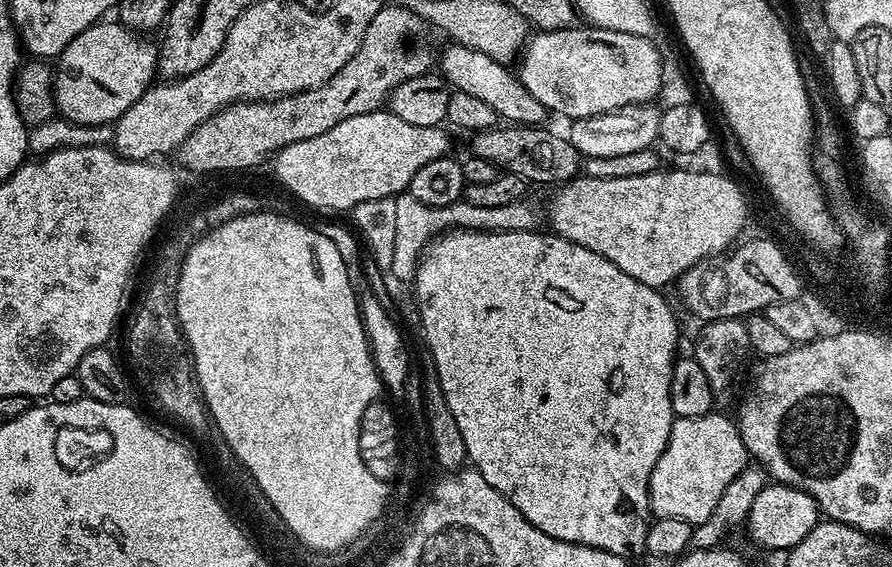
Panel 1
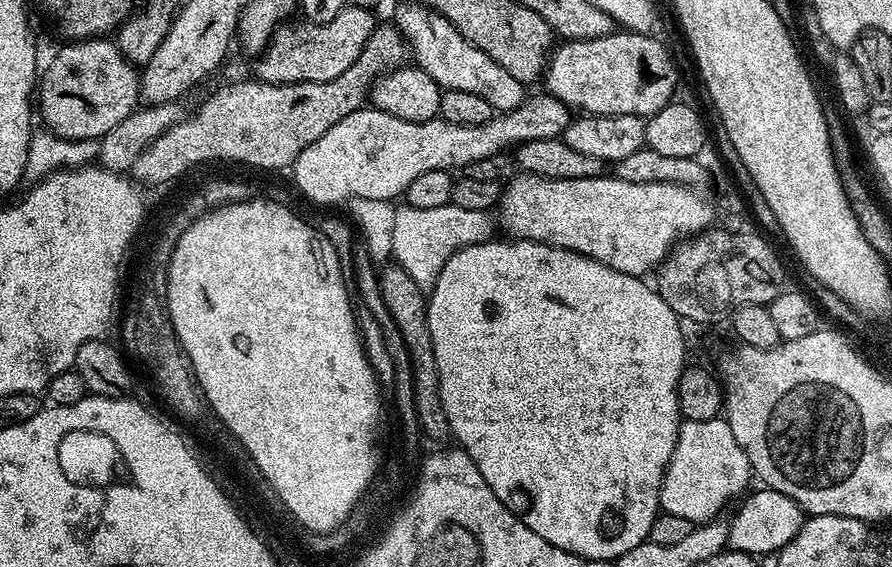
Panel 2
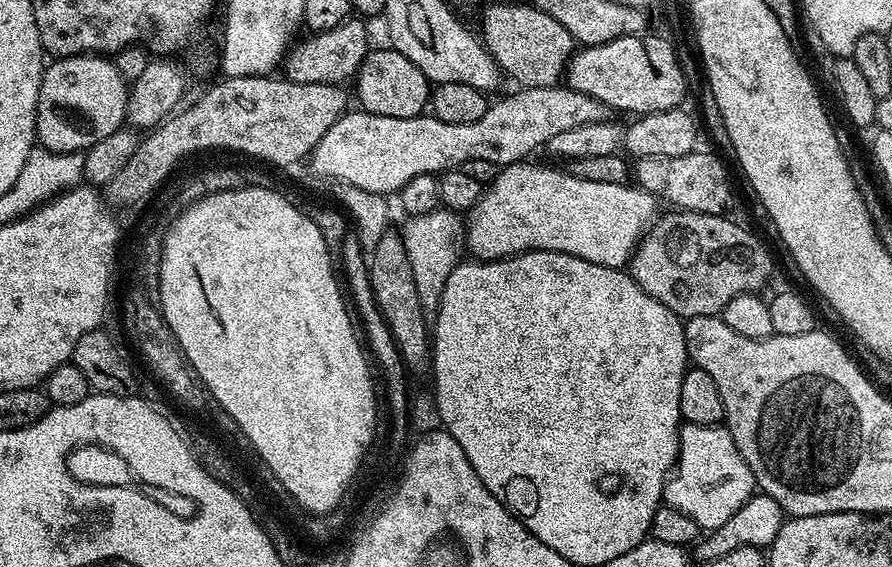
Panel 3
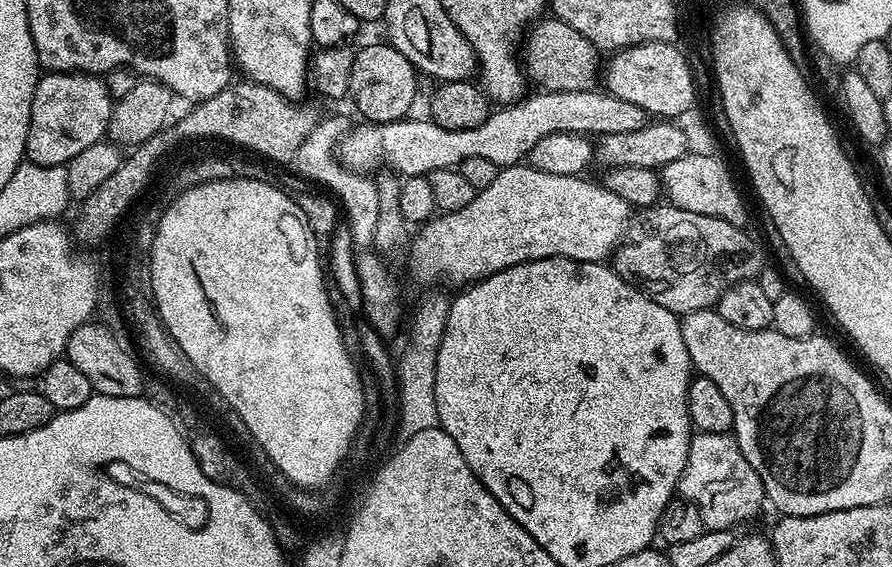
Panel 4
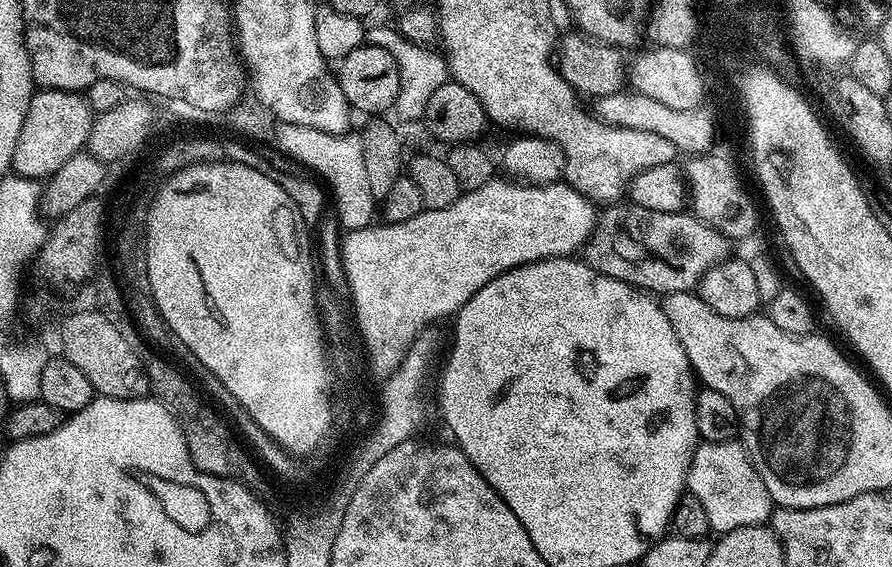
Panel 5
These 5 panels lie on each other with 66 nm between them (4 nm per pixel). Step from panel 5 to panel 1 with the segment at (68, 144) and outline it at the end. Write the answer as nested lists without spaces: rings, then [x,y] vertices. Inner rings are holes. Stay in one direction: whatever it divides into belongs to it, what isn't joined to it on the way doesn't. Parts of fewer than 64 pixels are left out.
[[[97,22],[90,25],[66,50],[62,50],[54,60],[54,75],[52,78],[52,93],[56,99],[56,112],[72,124],[112,124],[142,94],[152,87],[158,76],[158,48],[151,44],[147,35],[132,31],[131,28],[119,22]]]

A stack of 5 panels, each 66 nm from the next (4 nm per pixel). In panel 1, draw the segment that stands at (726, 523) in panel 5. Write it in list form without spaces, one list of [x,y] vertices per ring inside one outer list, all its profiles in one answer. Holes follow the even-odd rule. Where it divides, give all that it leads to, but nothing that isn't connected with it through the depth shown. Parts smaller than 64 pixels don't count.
[[[719,411],[707,412],[702,418],[673,419],[668,445],[648,483],[648,507],[653,517],[682,518],[694,526],[702,523],[718,506],[726,486],[749,463],[737,421]]]

